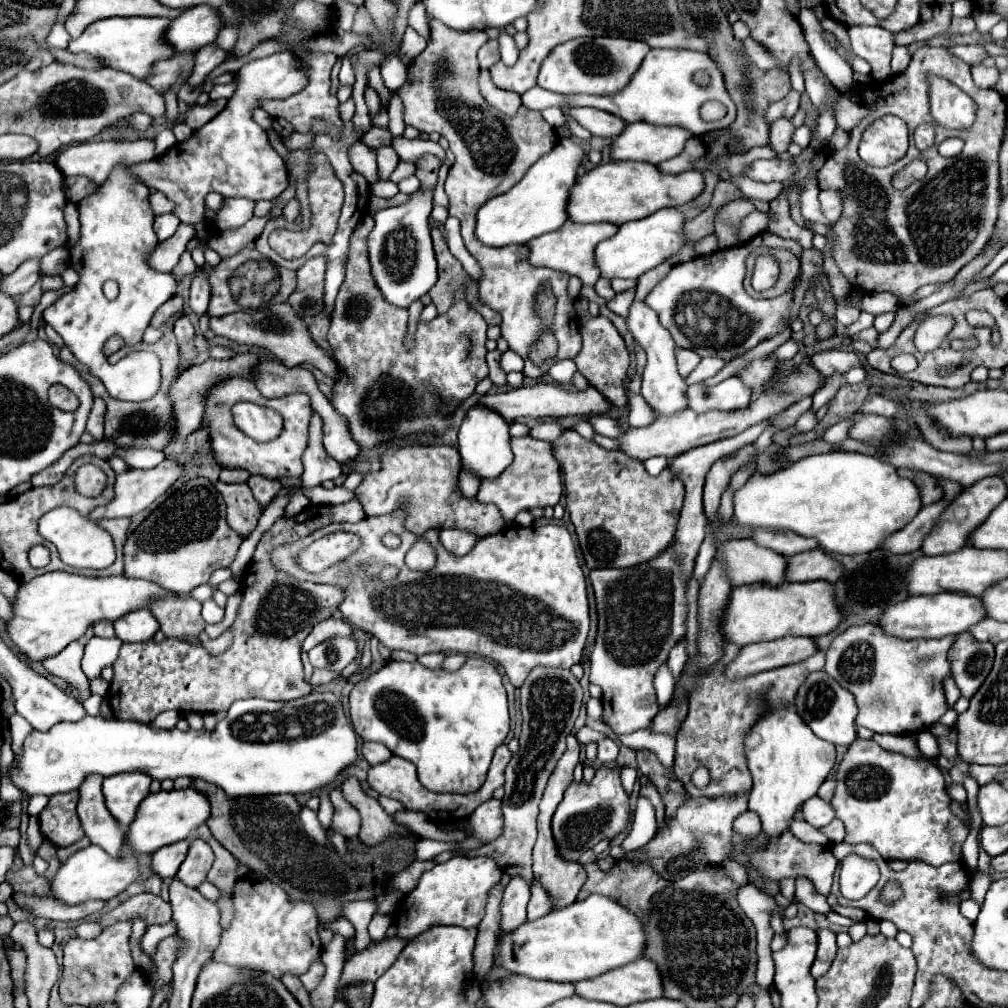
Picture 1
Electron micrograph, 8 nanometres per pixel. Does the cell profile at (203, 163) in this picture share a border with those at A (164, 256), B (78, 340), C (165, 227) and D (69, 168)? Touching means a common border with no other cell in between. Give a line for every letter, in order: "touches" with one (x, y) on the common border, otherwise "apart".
A: touches (187, 223)
B: touches (135, 178)
C: touches (176, 217)
D: touches (141, 161)

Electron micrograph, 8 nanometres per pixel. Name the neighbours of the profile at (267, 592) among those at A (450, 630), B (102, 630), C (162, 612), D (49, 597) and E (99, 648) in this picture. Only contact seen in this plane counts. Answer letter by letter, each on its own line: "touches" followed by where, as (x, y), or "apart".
A: touches (336, 522)
B: touches (114, 629)
C: touches (154, 616)
D: touches (128, 612)
E: touches (119, 649)

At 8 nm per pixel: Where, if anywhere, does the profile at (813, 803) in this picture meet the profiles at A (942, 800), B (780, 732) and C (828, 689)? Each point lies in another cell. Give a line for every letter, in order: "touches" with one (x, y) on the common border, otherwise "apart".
A: touches (833, 808)
B: touches (807, 799)
C: apart

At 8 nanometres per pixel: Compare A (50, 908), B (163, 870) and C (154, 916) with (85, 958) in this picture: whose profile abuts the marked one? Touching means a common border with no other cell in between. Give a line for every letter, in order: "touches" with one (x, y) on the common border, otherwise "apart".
A: apart
B: apart
C: touches (117, 921)

